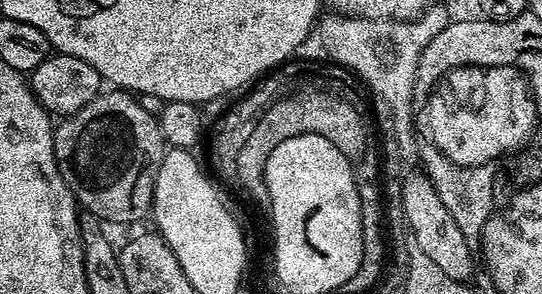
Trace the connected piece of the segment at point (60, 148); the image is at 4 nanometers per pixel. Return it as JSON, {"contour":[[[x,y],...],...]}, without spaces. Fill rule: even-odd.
{"contour":[[[128,91],[101,92],[86,107],[72,116],[63,118],[52,134],[54,155],[62,179],[71,187],[77,202],[84,205],[96,217],[113,221],[116,225],[128,225],[149,216],[154,195],[154,183],[158,179],[158,167],[166,152],[166,142],[155,112],[151,113],[139,96]]]}

